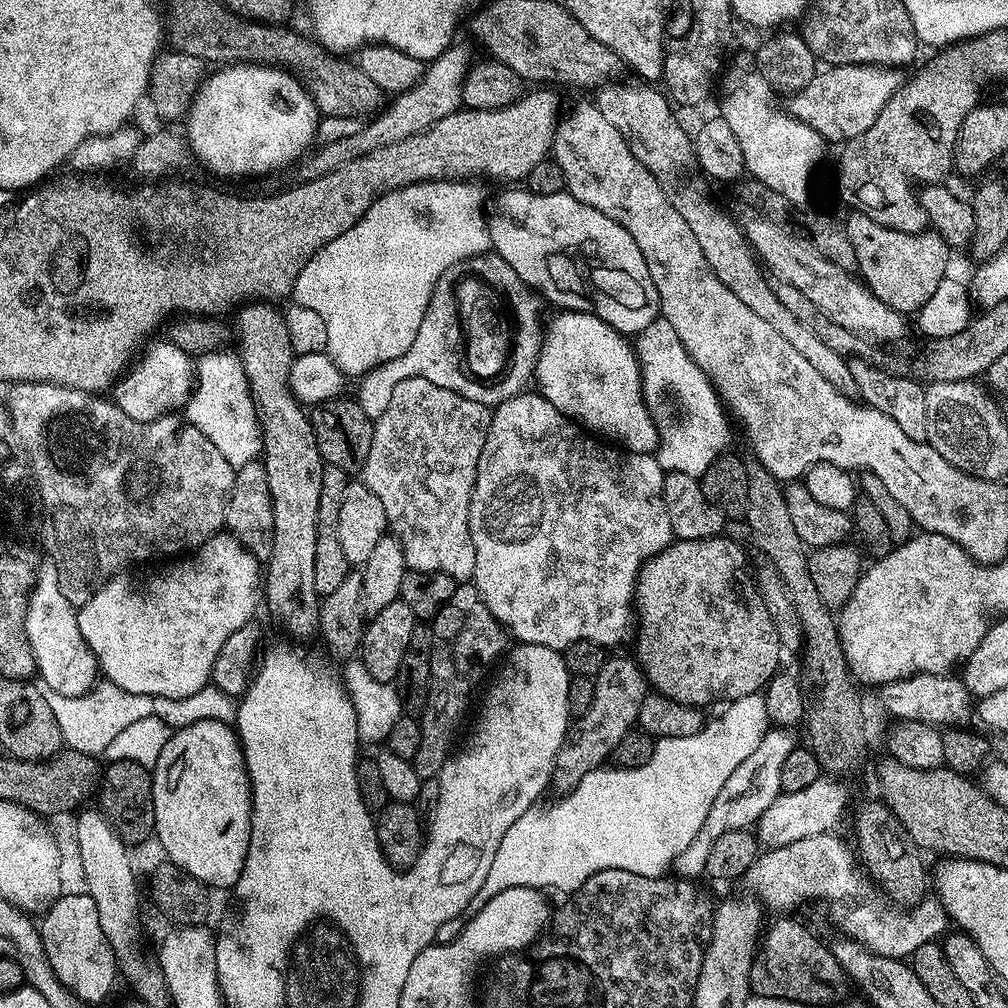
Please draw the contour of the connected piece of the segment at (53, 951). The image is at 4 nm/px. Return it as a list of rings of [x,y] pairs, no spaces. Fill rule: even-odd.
[[[80,892],[73,896],[64,896],[61,900],[53,899],[47,905],[49,908],[44,916],[44,924],[42,920],[44,949],[54,974],[72,989],[75,995],[86,1002],[104,1000],[109,993],[105,988],[96,988],[96,952],[104,952],[106,934],[96,936],[98,906],[93,905],[92,896]]]

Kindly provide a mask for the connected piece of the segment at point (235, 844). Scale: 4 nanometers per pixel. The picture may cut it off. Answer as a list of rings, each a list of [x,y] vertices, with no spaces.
[[[199,720],[185,728],[177,728],[171,733],[169,741],[162,748],[158,755],[155,767],[151,769],[152,786],[156,790],[154,798],[154,818],[156,819],[155,839],[160,839],[164,852],[171,863],[177,864],[182,870],[194,874],[209,889],[216,888],[231,889],[238,882],[238,878],[244,869],[248,843],[250,842],[250,830],[252,829],[252,784],[248,781],[248,767],[244,765],[244,749],[240,747],[239,735],[231,723],[222,720]]]

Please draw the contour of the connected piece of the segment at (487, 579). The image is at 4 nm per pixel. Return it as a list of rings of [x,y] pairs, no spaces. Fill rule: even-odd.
[[[525,390],[495,405],[486,434],[486,446],[482,446],[482,458],[478,458],[478,474],[474,482],[468,519],[468,529],[474,542],[472,580],[490,614],[494,614],[496,621],[511,635],[513,632],[517,636],[515,639],[522,644],[537,644],[563,650],[579,640],[589,640],[603,646],[618,643],[628,628],[628,614],[630,616],[632,612],[636,575],[640,572],[641,563],[668,547],[674,540],[670,514],[666,514],[666,502],[662,498],[664,474],[665,471],[660,468],[655,455],[630,452],[589,434],[571,416],[563,416],[539,391]]]

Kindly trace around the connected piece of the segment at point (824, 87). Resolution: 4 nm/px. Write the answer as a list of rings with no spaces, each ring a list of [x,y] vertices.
[[[838,64],[828,66],[800,91],[791,93],[787,111],[801,120],[825,141],[847,142],[861,136],[878,118],[882,106],[896,93],[902,83],[896,68],[875,64]]]

